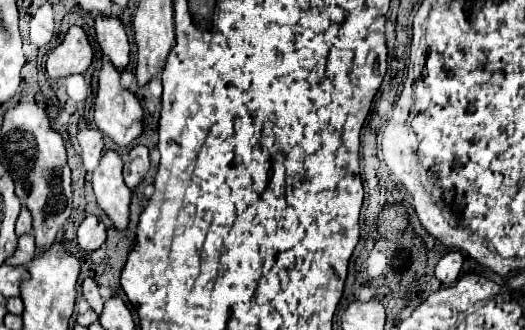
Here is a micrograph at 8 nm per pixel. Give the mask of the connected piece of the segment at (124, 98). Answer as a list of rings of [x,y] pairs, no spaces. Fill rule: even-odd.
[[[103,56],[103,66],[99,70],[99,80],[97,80],[97,94],[95,94],[95,102],[93,102],[93,114],[95,114],[95,124],[97,128],[107,134],[109,138],[113,138],[113,142],[121,148],[129,148],[133,146],[133,142],[143,134],[145,124],[143,124],[143,108],[139,104],[139,100],[121,86],[119,82],[119,72],[115,70],[115,66],[109,62],[107,56]]]

